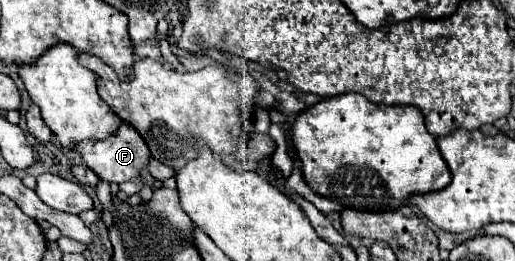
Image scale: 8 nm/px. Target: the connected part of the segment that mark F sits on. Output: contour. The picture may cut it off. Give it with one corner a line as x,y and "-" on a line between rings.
122,122
116,130
116,134
112,134
110,138
104,138
104,140
82,140
74,146
74,152
78,152
82,156
82,160
86,162
86,166
98,174
100,180
106,180
106,182
116,182
116,184
122,184
122,182
130,182
130,180
140,180
142,186
140,186
140,192
138,196
142,198
142,202
146,204
150,198
152,198
152,188
150,184
142,178
142,172
146,170
148,162
150,162
150,150
146,146
146,142
142,140
142,136
138,134
138,130
134,130
130,124

